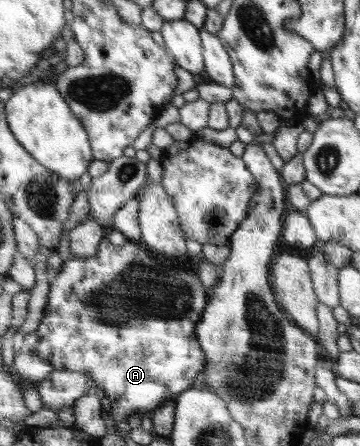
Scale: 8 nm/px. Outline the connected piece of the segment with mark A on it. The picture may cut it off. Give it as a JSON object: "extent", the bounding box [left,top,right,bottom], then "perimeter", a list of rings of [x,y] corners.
{"extent":[30,236,209,424],"perimeter":[[[107,236],[101,239],[99,251],[95,255],[85,258],[71,256],[62,265],[63,269],[52,275],[50,284],[51,293],[43,309],[43,318],[36,330],[39,335],[39,343],[36,348],[30,349],[30,351],[43,358],[43,360],[47,360],[53,366],[53,370],[91,376],[93,388],[100,386],[106,394],[104,402],[109,422],[113,424],[125,422],[133,413],[143,415],[148,411],[159,408],[161,405],[166,404],[166,402],[175,401],[179,394],[199,381],[203,367],[205,366],[206,356],[197,342],[195,326],[199,324],[199,320],[205,310],[209,292],[201,285],[201,281],[199,281],[199,278],[195,274],[189,274],[189,272],[175,270],[175,268],[159,264],[145,250],[141,250],[137,244],[125,243],[124,246],[115,248]]]}

